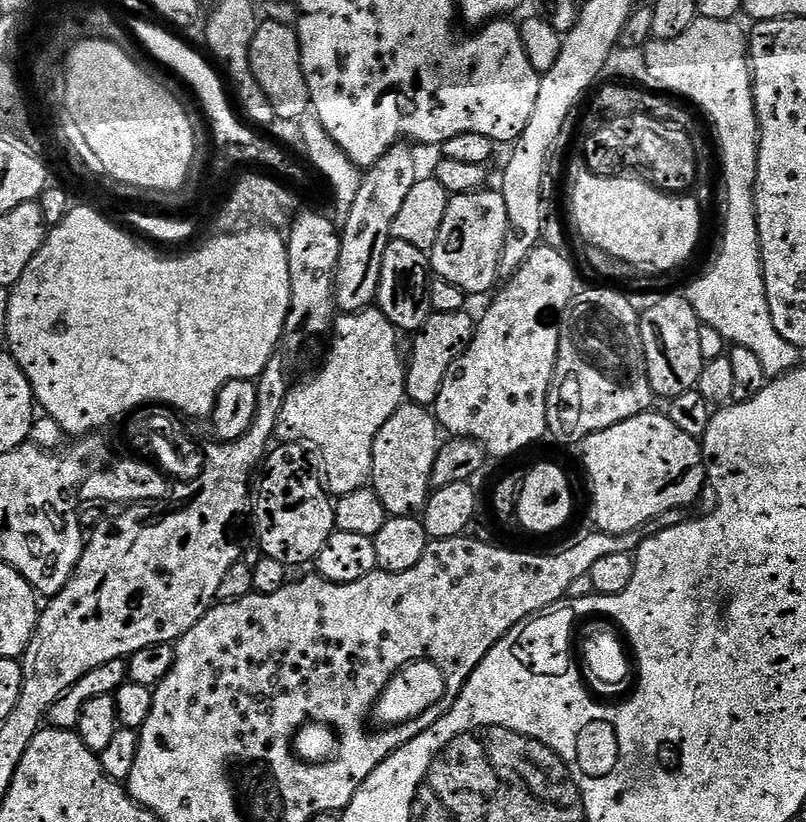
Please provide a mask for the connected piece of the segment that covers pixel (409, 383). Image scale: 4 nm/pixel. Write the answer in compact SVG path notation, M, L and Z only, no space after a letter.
M463 310L460 312L454 312L454 313L440 313L433 311L432 317L429 318L429 320L426 322L426 326L422 326L419 330L419 332L415 333L414 339L416 340L412 344L412 360L410 356L410 363L407 365L406 368L406 375L404 377L404 391L406 393L407 399L411 401L413 404L422 404L425 406L432 406L435 405L436 399L438 398L438 390L442 390L442 382L446 378L446 370L450 370L450 366L453 364L454 361L456 361L459 356L462 356L466 349L470 346L470 342L474 338L474 334L476 333L476 326L477 321L474 319L472 320L472 316L469 313L468 310Z

